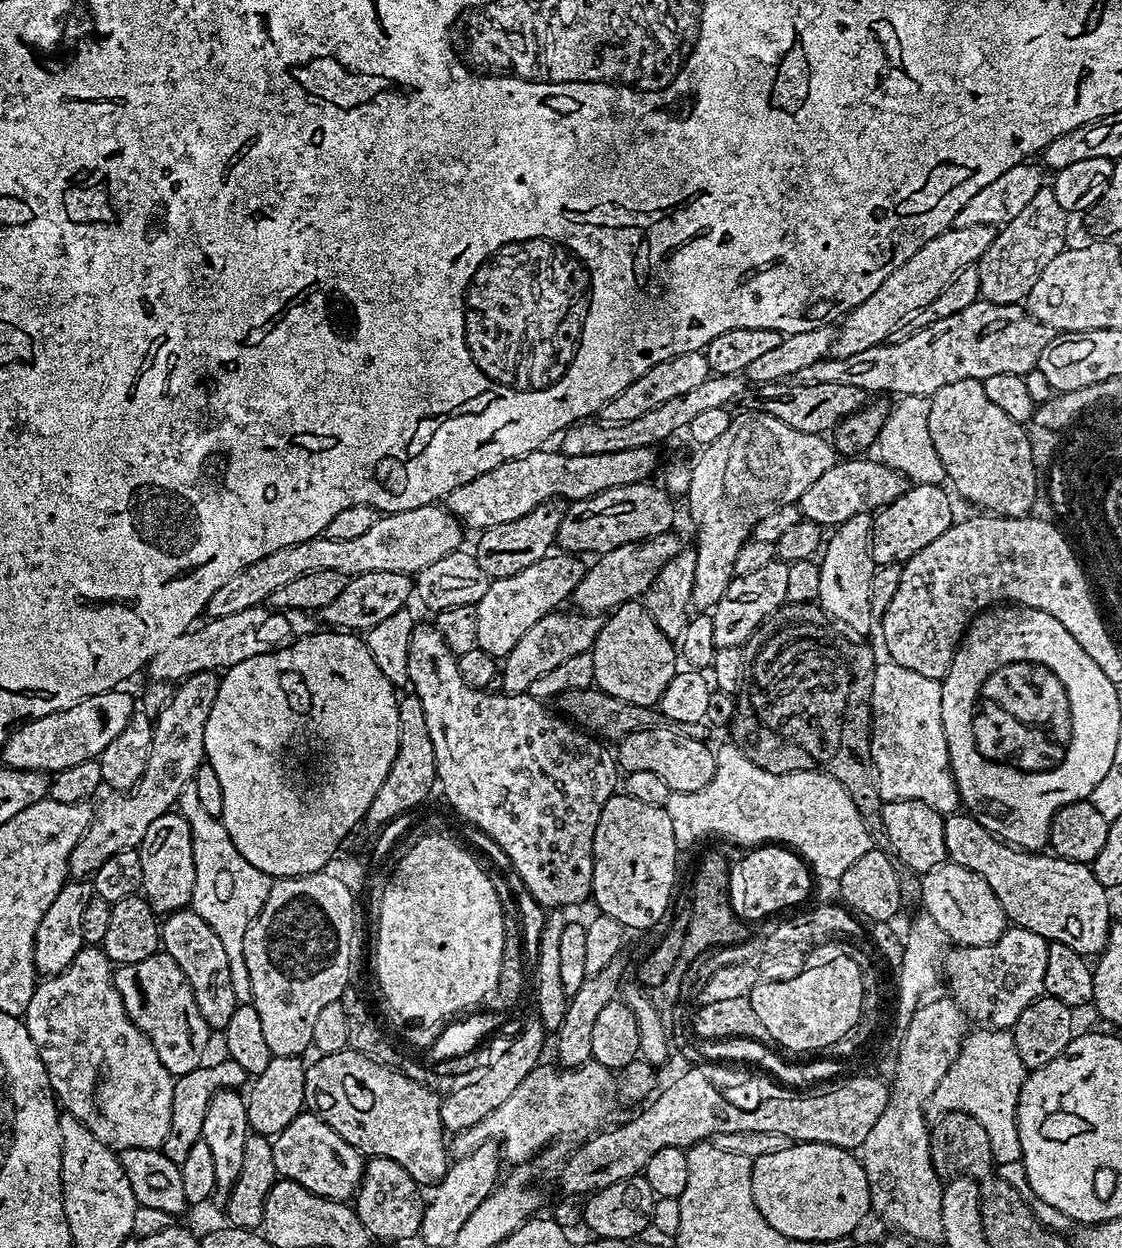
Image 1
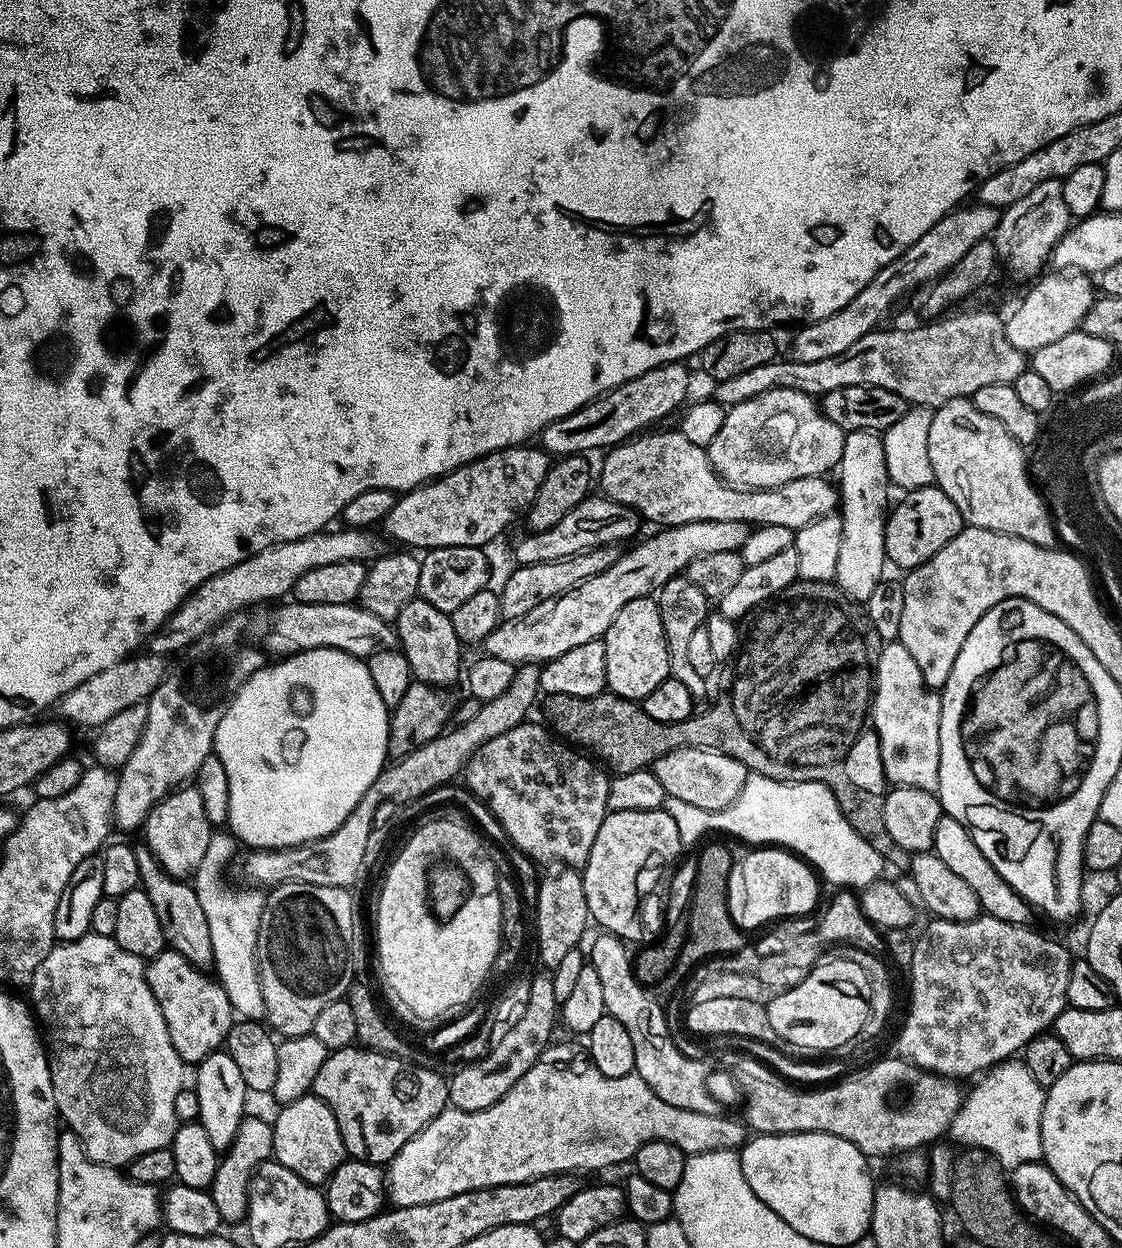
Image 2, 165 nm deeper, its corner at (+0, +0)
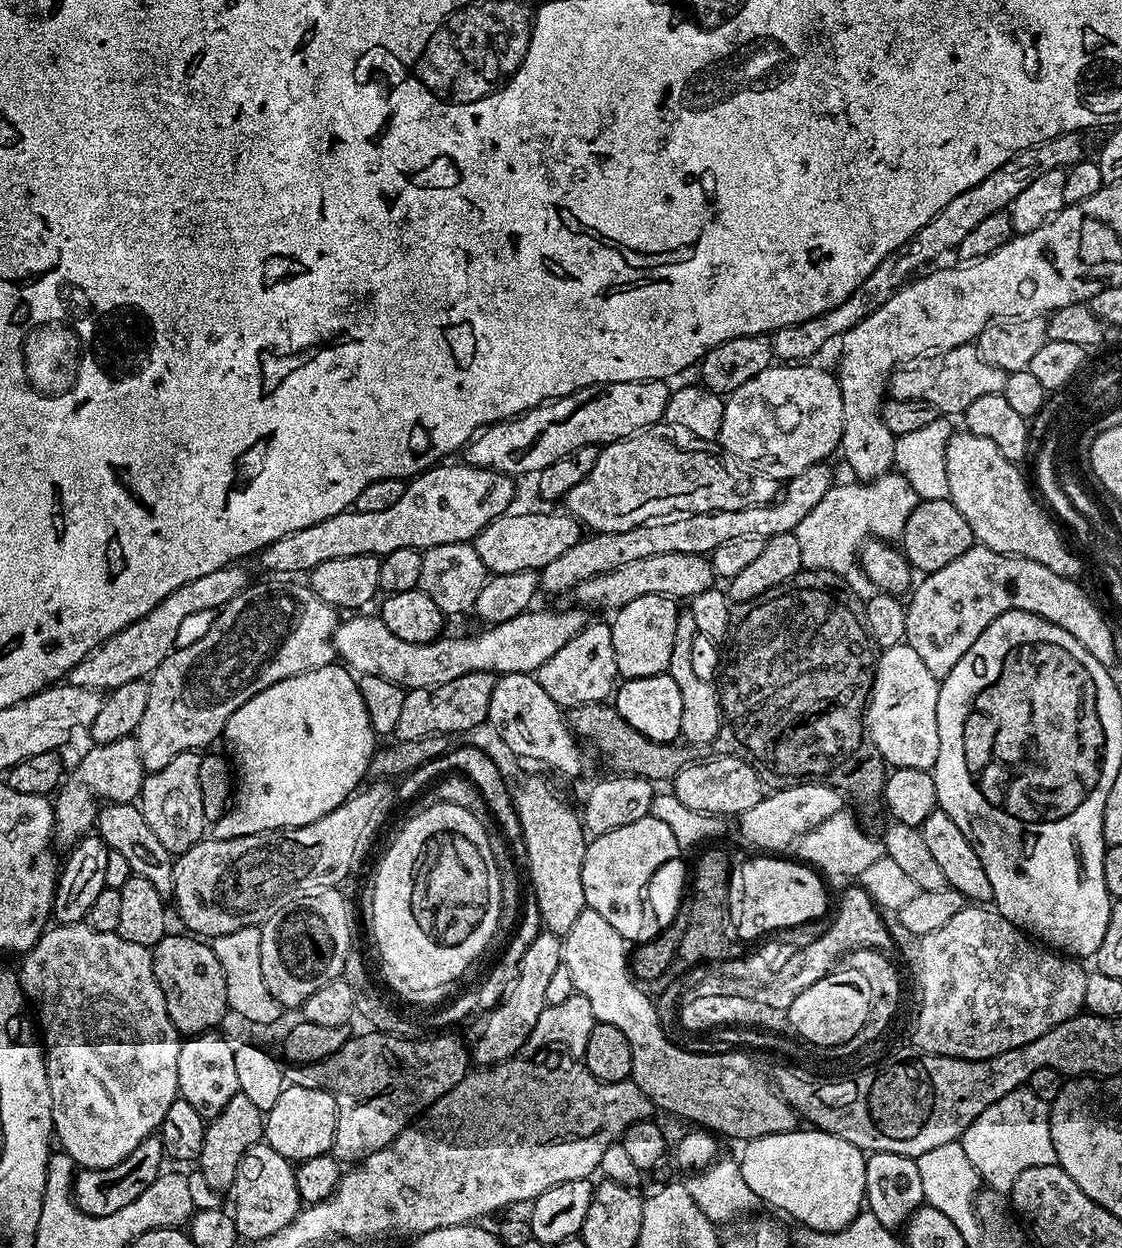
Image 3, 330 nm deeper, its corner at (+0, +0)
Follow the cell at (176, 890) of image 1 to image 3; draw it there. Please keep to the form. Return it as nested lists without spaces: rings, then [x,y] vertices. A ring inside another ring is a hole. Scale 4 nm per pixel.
[[[199,751],[178,754],[178,758],[162,766],[162,770],[147,773],[140,788],[138,807],[142,818],[146,818],[150,830],[154,830],[162,846],[166,846],[166,850],[173,854],[190,850],[206,836],[202,790],[198,787],[200,757]]]

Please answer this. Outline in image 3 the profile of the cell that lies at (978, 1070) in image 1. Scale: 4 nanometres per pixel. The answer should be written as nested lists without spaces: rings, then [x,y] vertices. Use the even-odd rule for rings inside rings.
[[[1022,1087],[1006,1094],[1006,1098],[998,1098],[994,1106],[986,1106],[986,1110],[982,1110],[982,1114],[970,1122],[959,1143],[987,1187],[996,1192],[1011,1193],[1014,1178],[1018,1178],[1022,1170],[1056,1163],[1056,1151],[1048,1125],[1049,1111],[1045,1101],[1038,1099],[1027,1087]]]

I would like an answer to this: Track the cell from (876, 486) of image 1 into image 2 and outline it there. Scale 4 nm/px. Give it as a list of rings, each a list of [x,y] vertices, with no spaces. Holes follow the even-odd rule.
[[[678,430],[672,432],[649,431],[637,435],[623,444],[617,444],[607,453],[604,465],[598,468],[598,488],[609,500],[625,504],[640,513],[645,521],[653,520],[656,526],[675,526],[694,522],[746,522],[749,526],[769,524],[790,529],[806,526],[820,516],[831,516],[838,508],[838,488],[824,476],[798,478],[777,488],[741,488],[733,486],[717,476],[708,460],[705,449],[694,446]]]

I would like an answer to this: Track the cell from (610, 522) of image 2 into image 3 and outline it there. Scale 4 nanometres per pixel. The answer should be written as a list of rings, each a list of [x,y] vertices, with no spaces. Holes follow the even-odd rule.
[[[516,512],[491,520],[476,535],[477,554],[492,574],[514,574],[518,570],[536,572],[546,562],[559,558],[582,538],[582,525],[575,516],[560,512]]]

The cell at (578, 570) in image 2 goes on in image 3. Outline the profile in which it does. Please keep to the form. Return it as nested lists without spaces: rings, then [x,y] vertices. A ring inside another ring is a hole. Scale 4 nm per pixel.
[[[827,463],[815,464],[802,474],[798,474],[793,480],[787,481],[783,485],[782,495],[773,500],[770,504],[759,504],[746,510],[722,510],[721,512],[694,512],[691,514],[680,514],[675,518],[664,518],[659,522],[649,522],[639,524],[630,530],[618,530],[617,532],[592,532],[580,539],[577,544],[570,546],[559,558],[553,558],[552,561],[546,562],[546,566],[539,569],[540,587],[546,593],[564,592],[571,593],[573,588],[577,588],[582,582],[586,582],[595,576],[606,574],[610,570],[618,570],[618,566],[626,566],[626,562],[638,562],[638,558],[650,558],[654,554],[698,554],[699,556],[708,556],[722,542],[731,542],[733,538],[742,538],[745,534],[758,534],[765,538],[774,534],[786,534],[795,532],[798,522],[822,502],[822,494],[830,490],[834,483],[832,472],[828,469]]]

